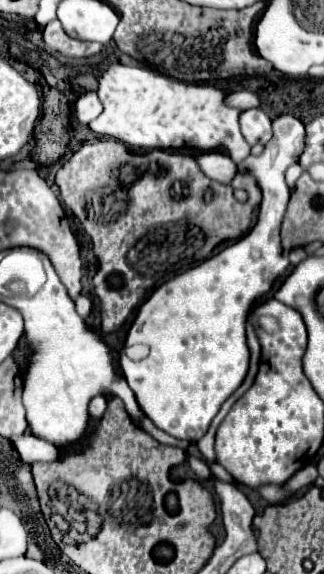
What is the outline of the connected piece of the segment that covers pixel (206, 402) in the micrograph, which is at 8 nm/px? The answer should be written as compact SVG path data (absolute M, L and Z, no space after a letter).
M281 114L279 118L273 120L273 138L267 142L265 152L261 156L250 155L239 164L239 172L249 172L251 176L255 176L263 192L259 218L253 230L241 240L237 240L235 244L221 250L219 254L201 262L199 266L189 268L187 272L177 274L175 278L155 288L153 294L139 306L137 316L127 332L125 344L147 344L151 352L147 358L139 362L129 360L121 352L119 354L121 372L129 388L135 392L135 398L141 410L145 412L145 416L159 430L165 430L167 434L175 438L197 442L207 432L221 404L235 392L235 388L241 384L241 380L247 374L247 368L249 368L249 348L245 340L247 314L253 302L261 298L265 292L269 292L273 280L290 265L289 251L282 248L281 240L279 240L281 222L283 222L289 196L291 196L291 190L285 184L283 174L293 162L299 160L303 146L305 146L305 126L301 120L289 114Z

